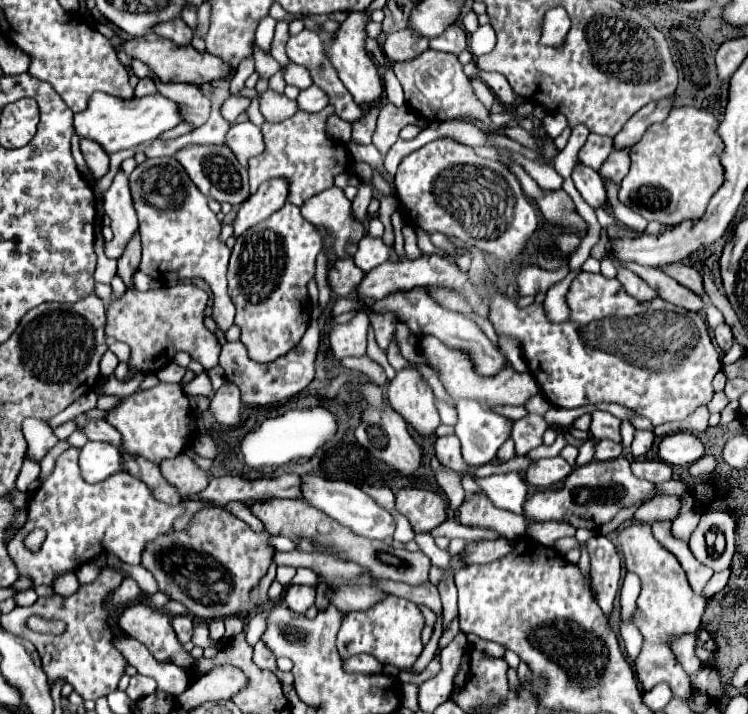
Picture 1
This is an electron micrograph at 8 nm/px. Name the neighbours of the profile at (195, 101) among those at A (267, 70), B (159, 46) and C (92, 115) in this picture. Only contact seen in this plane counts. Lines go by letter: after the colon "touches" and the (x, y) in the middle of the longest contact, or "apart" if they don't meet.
A: apart
B: touches (175, 82)
C: touches (175, 101)

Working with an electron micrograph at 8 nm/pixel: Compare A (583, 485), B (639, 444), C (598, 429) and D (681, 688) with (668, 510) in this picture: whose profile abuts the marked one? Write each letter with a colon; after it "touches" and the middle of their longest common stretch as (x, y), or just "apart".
A: touches (650, 499)
B: apart
C: apart
D: touches (640, 522)

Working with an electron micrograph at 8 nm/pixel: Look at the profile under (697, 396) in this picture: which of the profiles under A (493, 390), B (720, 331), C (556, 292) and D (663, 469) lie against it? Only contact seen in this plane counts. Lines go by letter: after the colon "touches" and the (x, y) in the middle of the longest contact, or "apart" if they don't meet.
A: touches (536, 380)
B: touches (713, 340)
C: touches (566, 302)
D: apart

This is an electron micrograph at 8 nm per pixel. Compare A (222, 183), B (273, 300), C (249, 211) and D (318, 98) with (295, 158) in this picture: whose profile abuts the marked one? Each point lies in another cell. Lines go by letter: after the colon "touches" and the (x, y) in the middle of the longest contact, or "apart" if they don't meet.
A: touches (249, 182)
B: touches (292, 203)
C: touches (276, 178)
D: touches (310, 111)

